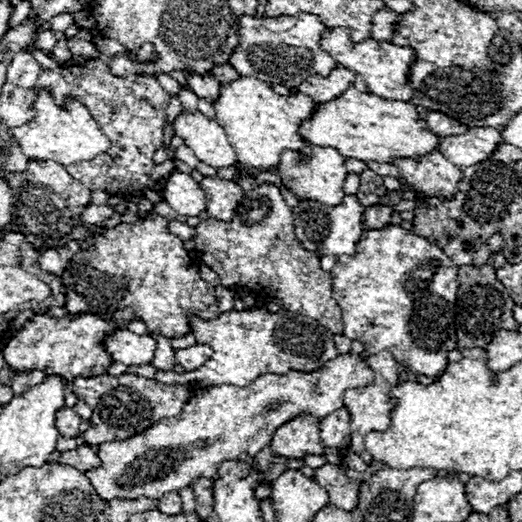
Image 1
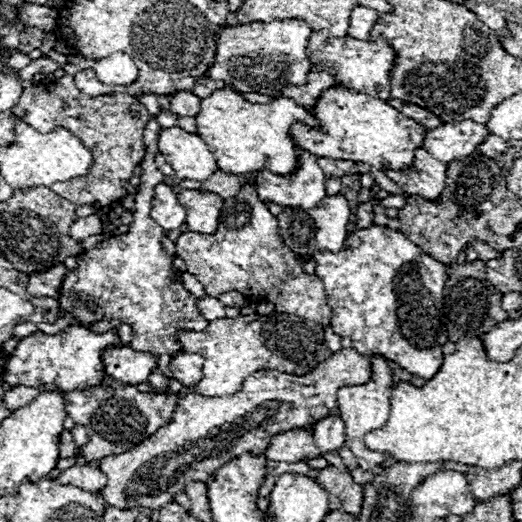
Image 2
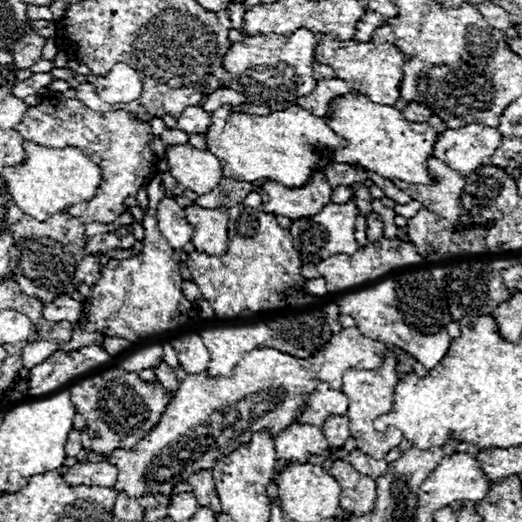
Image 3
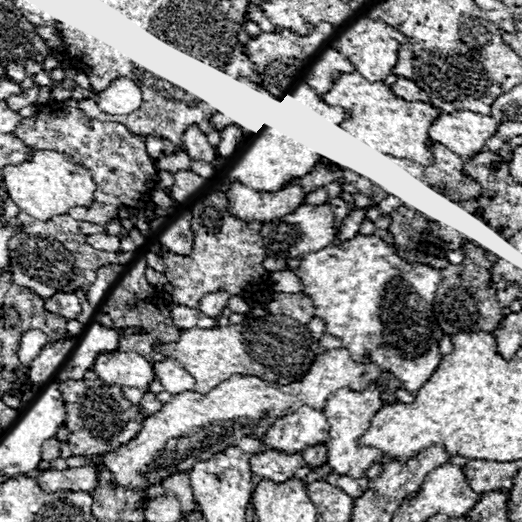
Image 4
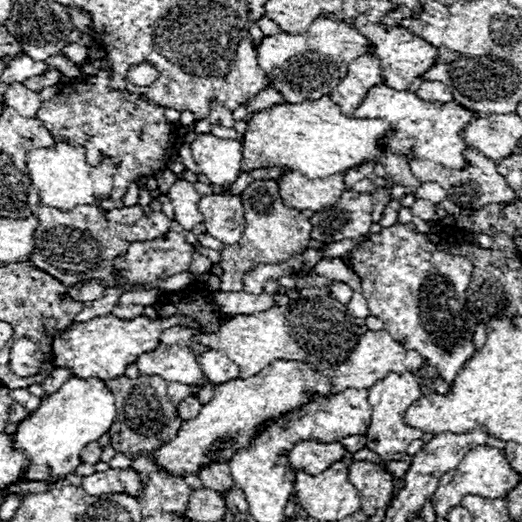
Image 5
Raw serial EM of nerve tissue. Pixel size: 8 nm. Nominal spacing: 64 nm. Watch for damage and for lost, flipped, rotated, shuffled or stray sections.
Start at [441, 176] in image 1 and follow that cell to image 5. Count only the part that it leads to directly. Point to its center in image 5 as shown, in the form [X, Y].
[481, 185]

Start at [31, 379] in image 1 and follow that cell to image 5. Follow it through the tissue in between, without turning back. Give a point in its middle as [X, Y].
[53, 382]

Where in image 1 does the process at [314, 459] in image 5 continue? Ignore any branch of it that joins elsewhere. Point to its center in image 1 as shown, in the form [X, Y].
[301, 438]

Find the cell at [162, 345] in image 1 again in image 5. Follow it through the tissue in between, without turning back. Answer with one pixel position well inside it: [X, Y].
[191, 406]

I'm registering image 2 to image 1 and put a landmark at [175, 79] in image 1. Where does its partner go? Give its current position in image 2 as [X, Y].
[149, 90]

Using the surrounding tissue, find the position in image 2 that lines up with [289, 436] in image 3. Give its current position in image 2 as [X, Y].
[281, 446]

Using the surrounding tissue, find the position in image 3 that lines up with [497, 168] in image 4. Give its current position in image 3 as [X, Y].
[507, 188]

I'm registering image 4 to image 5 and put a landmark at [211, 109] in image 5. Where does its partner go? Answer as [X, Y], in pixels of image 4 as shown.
[194, 145]

